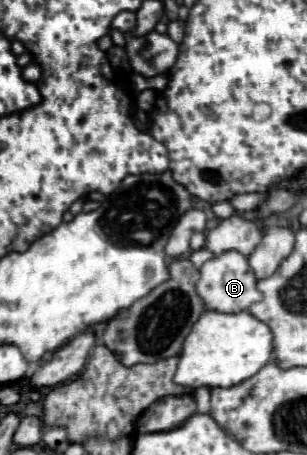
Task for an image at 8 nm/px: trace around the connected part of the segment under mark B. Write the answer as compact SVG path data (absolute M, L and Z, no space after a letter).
M230 250L204 262L204 266L200 268L198 296L202 296L208 310L214 308L216 312L242 312L250 308L250 304L262 300L262 292L256 288L256 282L258 280L248 264L248 258L236 250Z

